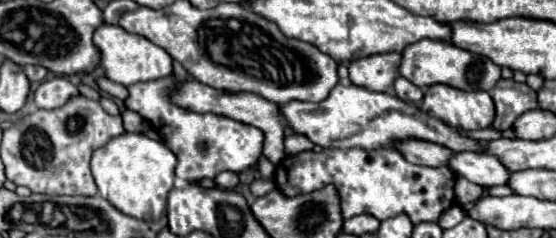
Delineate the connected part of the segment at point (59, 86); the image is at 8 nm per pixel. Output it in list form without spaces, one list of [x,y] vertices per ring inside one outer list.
[[[53,77],[37,87],[33,99],[41,109],[57,109],[75,95],[79,95],[79,89],[67,77]]]

